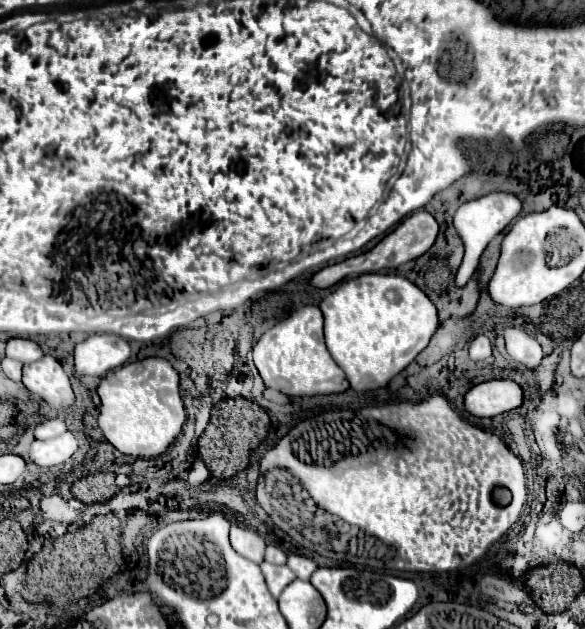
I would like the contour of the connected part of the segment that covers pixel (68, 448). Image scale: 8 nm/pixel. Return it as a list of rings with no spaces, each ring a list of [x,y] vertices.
[[[66,432],[58,440],[34,440],[30,446],[30,460],[42,468],[58,466],[64,464],[76,452],[76,448],[78,440],[70,432]]]

